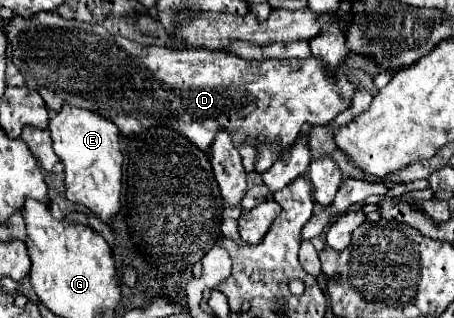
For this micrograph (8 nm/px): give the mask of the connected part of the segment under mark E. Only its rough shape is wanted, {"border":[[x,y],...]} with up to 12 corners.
{"border":[[70,107],[50,117],[66,197],[110,223],[120,207],[118,127]]}

